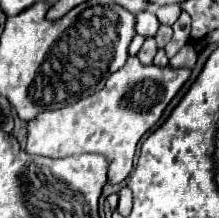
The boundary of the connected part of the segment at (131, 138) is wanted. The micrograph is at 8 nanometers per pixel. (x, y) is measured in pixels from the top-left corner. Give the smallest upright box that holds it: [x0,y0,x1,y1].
[26,57,190,183]

